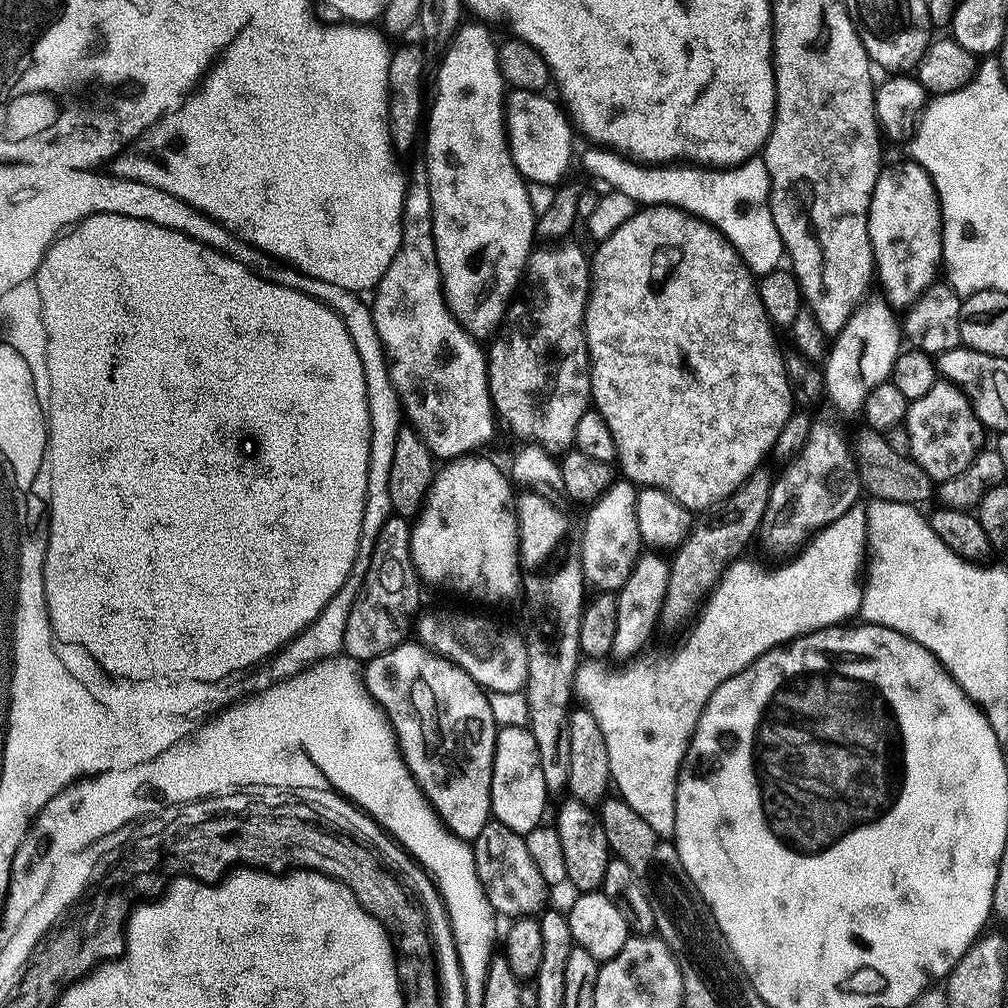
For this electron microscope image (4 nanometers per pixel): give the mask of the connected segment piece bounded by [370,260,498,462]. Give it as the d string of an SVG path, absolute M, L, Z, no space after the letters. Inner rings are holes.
M392 260L382 278L371 293L370 307L374 320L374 330L383 348L392 348L400 360L416 364L428 380L436 380L444 388L444 400L440 400L440 416L444 416L444 432L440 432L440 448L432 453L433 457L447 462L458 456L475 453L492 436L498 425L492 406L492 395L488 392L488 361L486 352L477 341L472 339L460 323L453 318L448 304L444 300L444 288L440 285L440 276L410 276L399 273L397 262Z

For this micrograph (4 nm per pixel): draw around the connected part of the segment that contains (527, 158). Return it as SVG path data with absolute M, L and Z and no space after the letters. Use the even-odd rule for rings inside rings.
M512 88L504 101L504 126L508 137L508 152L514 166L525 181L549 186L564 178L564 171L572 160L573 129L561 105L553 100L544 92Z

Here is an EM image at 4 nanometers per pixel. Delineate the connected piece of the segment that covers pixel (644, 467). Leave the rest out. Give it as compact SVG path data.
M650 204L641 207L628 220L622 222L620 226L608 238L599 241L595 245L596 253L590 256L590 287L588 290L588 300L584 305L584 338L588 343L588 366L592 374L592 404L595 411L602 414L602 418L606 418L606 426L610 426L610 434L614 436L614 446L616 447L615 463L620 464L623 479L631 480L633 484L640 488L657 488L666 494L670 494L670 498L674 498L681 506L689 510L697 510L696 508L704 508L703 510L711 510L717 504L722 503L727 496L734 490L738 490L738 486L742 486L742 482L746 482L746 478L751 476L753 472L761 467L760 464L771 453L772 448L776 444L778 434L782 434L782 430L786 426L786 422L794 413L792 407L792 388L788 372L785 368L785 353L780 353L780 348L776 345L776 336L774 325L769 320L766 310L762 306L762 298L757 281L754 279L754 273L744 265L744 259L732 248L731 242L720 233L711 224L704 220L699 220L697 216L692 216L689 212L684 212L681 208L668 204Z

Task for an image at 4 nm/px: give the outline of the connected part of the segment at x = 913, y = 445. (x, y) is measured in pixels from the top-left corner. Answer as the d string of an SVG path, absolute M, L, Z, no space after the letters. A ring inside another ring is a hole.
M943 378L908 405L902 421L909 438L908 456L933 482L949 480L972 465L972 459L985 447L986 429L974 414L970 402L957 384Z

